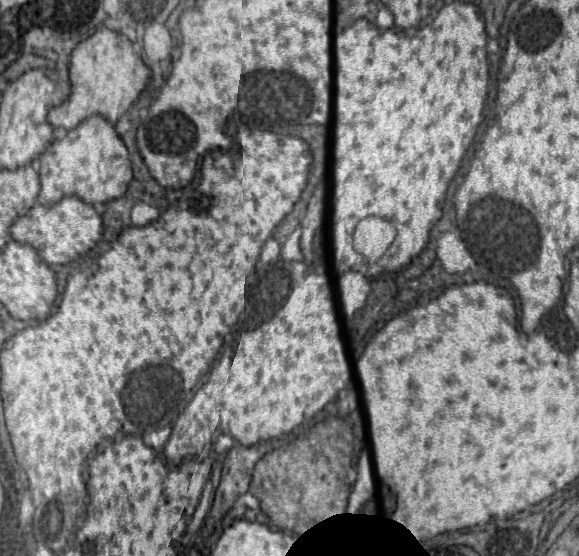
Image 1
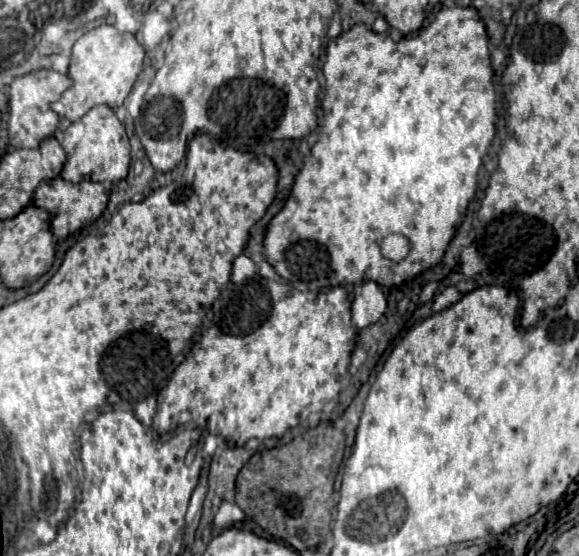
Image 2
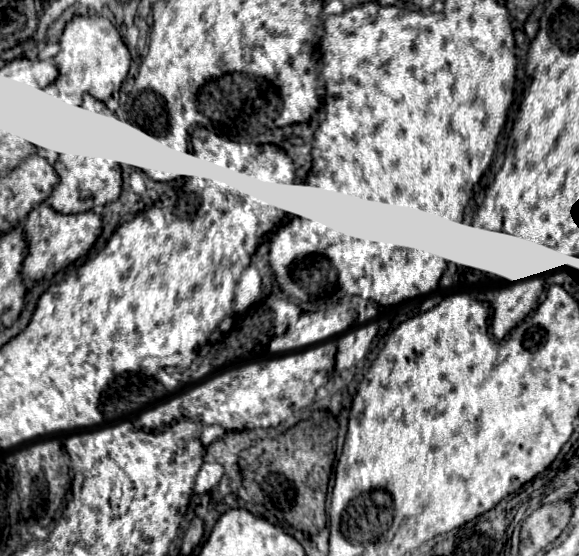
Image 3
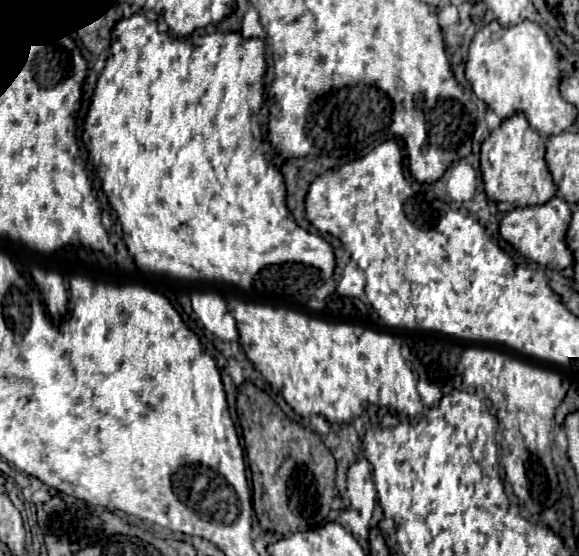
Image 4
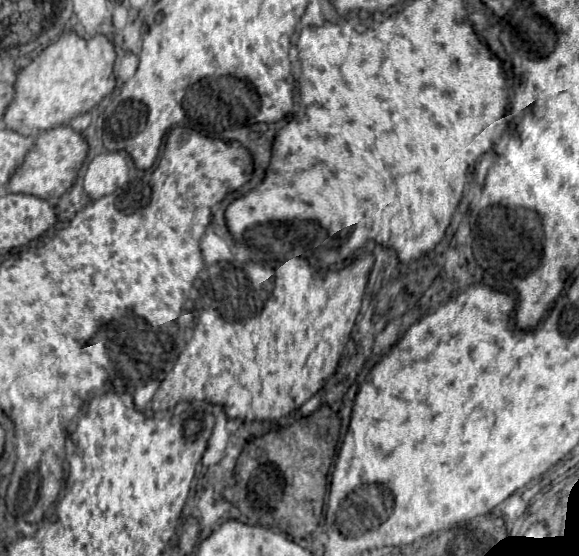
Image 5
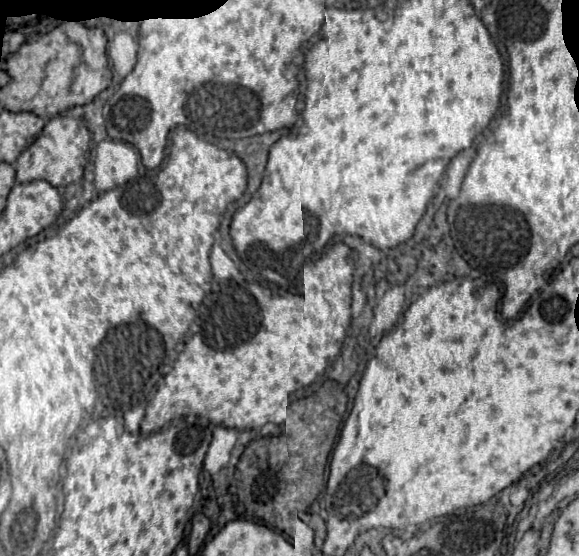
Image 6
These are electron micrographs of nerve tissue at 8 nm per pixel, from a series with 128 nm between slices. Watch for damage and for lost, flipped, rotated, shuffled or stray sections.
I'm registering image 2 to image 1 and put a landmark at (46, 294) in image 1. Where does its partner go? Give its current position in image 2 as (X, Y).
(46, 272)

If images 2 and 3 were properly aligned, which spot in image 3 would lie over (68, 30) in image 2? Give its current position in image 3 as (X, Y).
(62, 19)

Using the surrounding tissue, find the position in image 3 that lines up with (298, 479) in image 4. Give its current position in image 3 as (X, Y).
(276, 475)

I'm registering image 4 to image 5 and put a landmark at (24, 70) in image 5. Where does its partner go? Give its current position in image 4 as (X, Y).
(569, 56)

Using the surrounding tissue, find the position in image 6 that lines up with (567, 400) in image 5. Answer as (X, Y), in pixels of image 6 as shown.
(560, 387)

